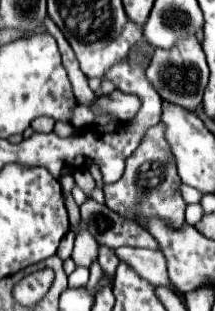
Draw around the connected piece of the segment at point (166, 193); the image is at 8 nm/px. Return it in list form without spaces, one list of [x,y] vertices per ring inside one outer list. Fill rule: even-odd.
[[[163,125],[151,127],[137,151],[127,159],[123,177],[113,185],[103,185],[105,205],[125,219],[135,219],[139,227],[147,227],[151,217],[161,217],[171,229],[179,229],[185,223],[185,201],[179,195],[179,175],[175,169],[175,159],[163,137]]]

